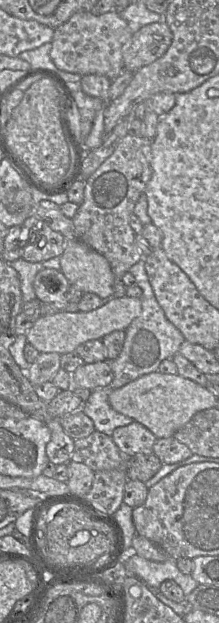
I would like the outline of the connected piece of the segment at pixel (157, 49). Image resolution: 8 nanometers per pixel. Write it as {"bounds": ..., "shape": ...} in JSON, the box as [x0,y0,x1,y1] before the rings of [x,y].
{"bounds":[124,20,172,72],"shape":[[[162,20],[141,27],[133,33],[129,46],[124,53],[124,69],[136,72],[160,58],[172,42],[172,32]]]}

